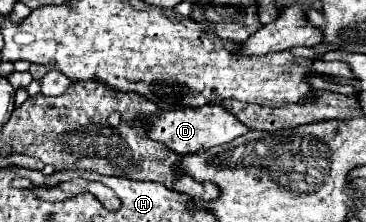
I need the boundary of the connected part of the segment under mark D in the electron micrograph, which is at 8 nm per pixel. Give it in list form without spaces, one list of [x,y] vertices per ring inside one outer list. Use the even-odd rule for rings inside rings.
[[[202,106],[202,108],[178,108],[178,110],[162,110],[160,116],[154,116],[148,120],[148,136],[152,140],[158,140],[166,144],[176,154],[196,154],[200,150],[208,150],[212,146],[220,146],[226,142],[232,142],[234,138],[250,132],[248,126],[244,126],[230,110],[224,106]]]

